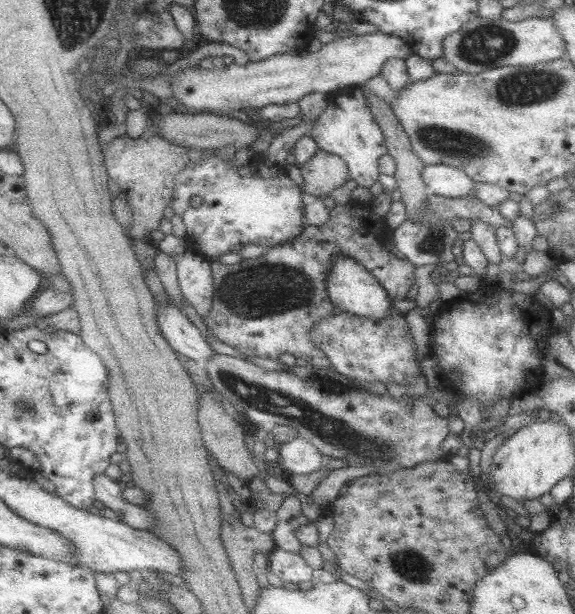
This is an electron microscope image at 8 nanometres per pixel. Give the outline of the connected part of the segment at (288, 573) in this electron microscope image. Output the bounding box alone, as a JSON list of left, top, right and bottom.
[267,547,315,584]

